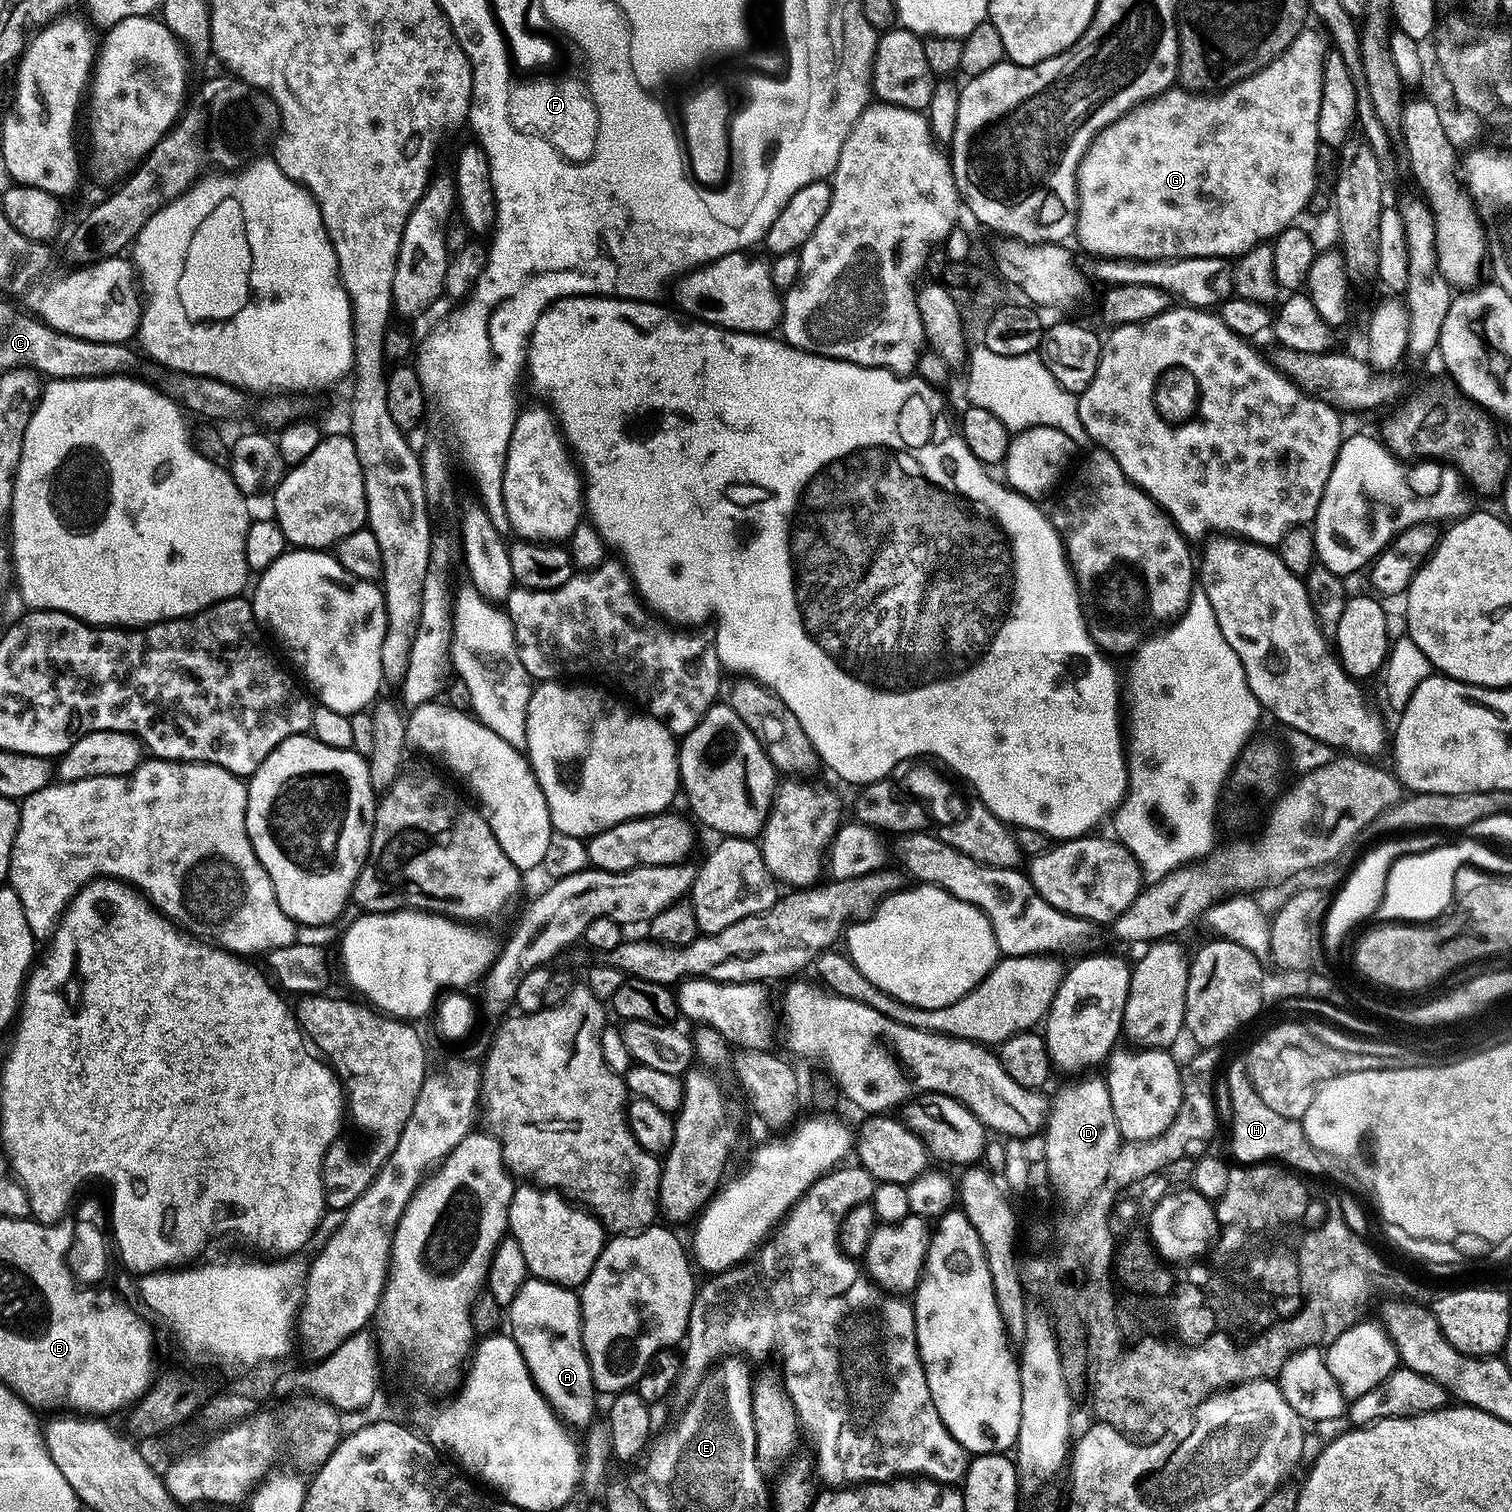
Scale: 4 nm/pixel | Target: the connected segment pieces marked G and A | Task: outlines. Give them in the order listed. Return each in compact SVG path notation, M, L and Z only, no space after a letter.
M1305 30L1298 34L1298 38L1294 38L1294 42L1290 42L1290 46L1284 53L1279 56L1273 64L1267 64L1260 72L1255 72L1250 78L1246 78L1242 82L1225 87L1221 96L1191 96L1188 92L1183 92L1180 86L1173 86L1164 92L1161 96L1156 96L1155 99L1141 104L1136 109L1133 109L1125 116L1120 116L1115 123L1109 128L1104 128L1097 136L1095 143L1088 148L1088 153L1083 158L1080 164L1080 170L1076 175L1076 188L1080 191L1080 207L1078 209L1078 223L1076 225L1075 235L1080 236L1080 244L1088 252L1096 252L1100 258L1119 258L1122 260L1175 260L1185 256L1219 256L1221 258L1239 258L1244 253L1249 252L1255 244L1262 244L1271 241L1273 238L1280 235L1285 228L1289 227L1295 221L1295 218L1303 211L1307 203L1311 201L1313 192L1316 191L1316 174L1315 174L1315 158L1316 148L1319 147L1320 135L1318 134L1318 106L1322 106L1322 70L1324 69L1324 58L1326 55L1326 40L1319 32L1311 32Z
M530 1278L522 1290L518 1290L514 1302L507 1305L507 1322L512 1327L512 1341L518 1346L532 1381L547 1398L549 1406L570 1426L590 1423L596 1412L598 1393L582 1346L579 1295L561 1284Z

